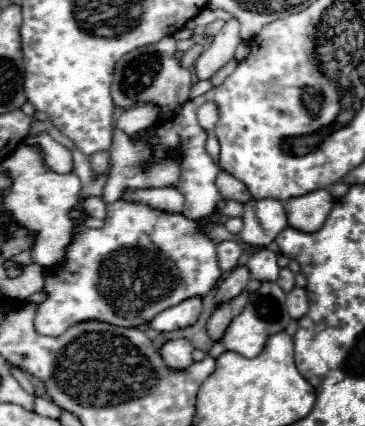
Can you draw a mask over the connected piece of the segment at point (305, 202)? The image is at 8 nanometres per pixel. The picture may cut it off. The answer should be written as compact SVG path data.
M326 189L292 197L286 201L288 225L304 233L314 233L324 225L324 219L332 211L332 205L334 205L334 197Z

